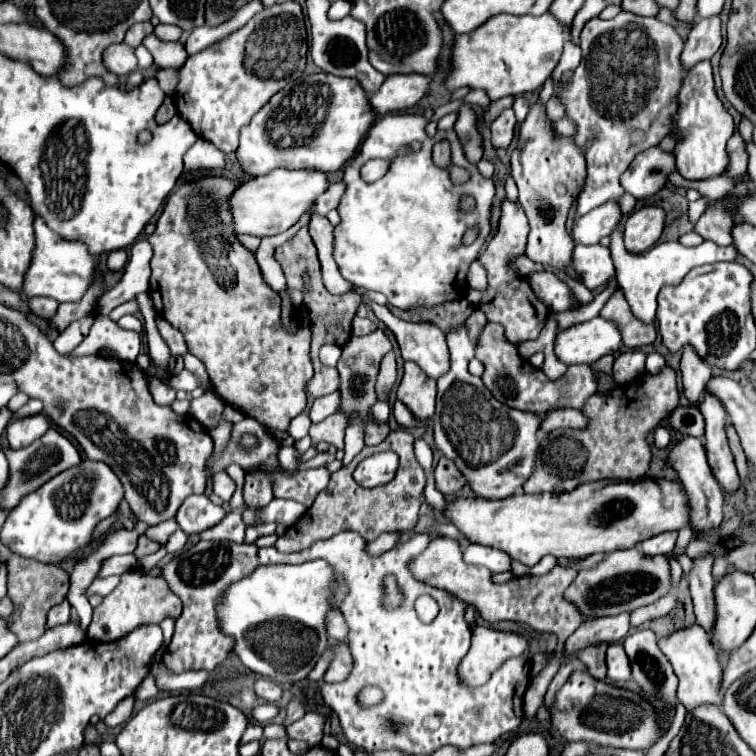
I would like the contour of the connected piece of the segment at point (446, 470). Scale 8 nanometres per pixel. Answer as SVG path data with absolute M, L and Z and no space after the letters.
M446 457L438 459L434 475L436 475L436 487L438 487L438 491L442 491L448 497L460 495L462 487L466 485L464 475L458 471L458 467L454 465L454 461L450 461Z

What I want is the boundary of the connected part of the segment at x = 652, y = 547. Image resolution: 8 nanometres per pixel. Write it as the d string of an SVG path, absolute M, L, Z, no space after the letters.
M664 531L664 533L658 533L656 537L650 537L648 541L640 543L640 549L646 553L646 555L666 555L668 551L674 549L676 545L676 531Z

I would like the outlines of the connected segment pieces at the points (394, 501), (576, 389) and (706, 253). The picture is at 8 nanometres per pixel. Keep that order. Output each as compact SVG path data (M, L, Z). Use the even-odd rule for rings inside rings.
M390 431L390 435L380 445L364 447L352 459L352 463L348 463L340 471L336 471L332 475L328 487L316 497L314 505L300 517L300 521L296 521L292 527L288 527L288 531L282 537L278 537L274 547L280 553L302 551L308 545L312 545L320 539L328 539L340 531L346 531L346 529L360 533L364 537L364 541L368 541L368 543L374 541L382 533L410 531L416 527L416 521L418 521L418 509L422 505L420 499L424 495L424 485L426 485L424 471L414 457L414 437L408 431ZM378 451L394 451L400 459L398 471L390 483L376 485L374 489L364 489L352 479L352 471L356 469L356 465L362 459L366 459Z
M486 325L480 335L480 343L476 347L476 357L484 363L484 375L482 375L484 385L496 399L502 399L504 405L542 415L552 409L566 409L566 407L582 409L588 397L596 393L596 377L588 365L570 365L562 379L550 381L540 369L532 367L526 359L518 355L516 347L506 341L503 330Z
M616 227L610 233L610 251L612 251L612 261L616 267L616 279L620 289L626 295L626 301L632 307L632 313L644 321L644 323L652 323L656 319L656 297L660 293L662 287L666 285L678 285L686 273L698 265L704 263L716 263L716 261L734 261L736 259L736 249L730 247L720 247L712 241L704 241L698 247L684 247L678 241L670 241L670 243L658 243L652 249L640 253L640 255L632 255L624 249L622 245L622 233Z

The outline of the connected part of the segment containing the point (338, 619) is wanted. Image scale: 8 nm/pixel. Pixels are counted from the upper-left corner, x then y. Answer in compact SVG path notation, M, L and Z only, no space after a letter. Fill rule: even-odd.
M334 609L334 611L328 615L328 637L336 639L336 641L344 641L346 635L348 635L346 621L344 621L344 617L340 615L340 611Z

